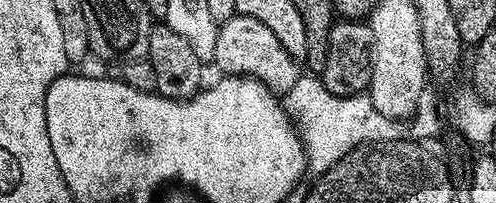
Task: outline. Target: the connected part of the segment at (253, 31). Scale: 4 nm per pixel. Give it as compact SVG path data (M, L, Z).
M232 16L227 23L218 27L212 63L218 64L222 68L220 71L230 76L251 76L267 85L274 94L289 92L299 75L298 61L283 50L283 42L279 42L279 38L275 38L272 30L263 26L259 18L250 16Z

